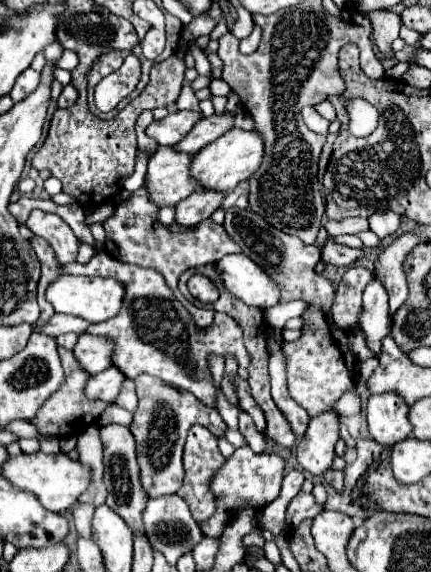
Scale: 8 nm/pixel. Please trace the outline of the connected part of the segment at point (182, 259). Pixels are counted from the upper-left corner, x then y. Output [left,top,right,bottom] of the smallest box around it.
[102,185,241,327]

